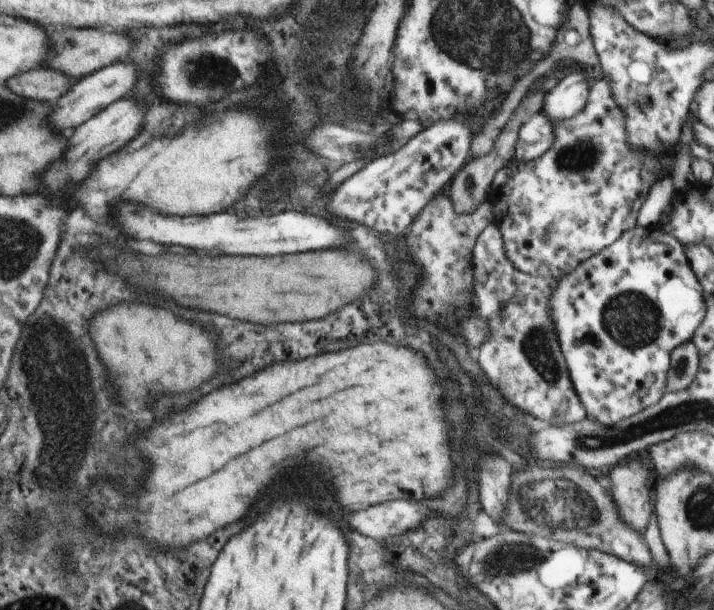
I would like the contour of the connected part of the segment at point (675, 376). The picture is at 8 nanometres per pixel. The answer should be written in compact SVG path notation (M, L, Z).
M689 340L670 352L669 368L665 373L665 394L687 388L697 370L698 352Z

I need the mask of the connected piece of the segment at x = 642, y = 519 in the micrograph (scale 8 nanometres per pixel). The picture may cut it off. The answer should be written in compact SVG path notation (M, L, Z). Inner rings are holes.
M636 456L625 459L625 464L606 471L609 478L608 493L612 498L620 521L643 534L652 511L652 481L654 474Z

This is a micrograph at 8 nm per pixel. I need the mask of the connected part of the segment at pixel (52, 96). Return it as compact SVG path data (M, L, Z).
M39 65L39 68L22 72L21 75L11 78L7 82L7 87L19 96L51 102L51 100L58 101L75 82L75 79L71 79L61 71Z

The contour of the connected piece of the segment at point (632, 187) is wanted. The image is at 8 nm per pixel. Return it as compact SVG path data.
M599 80L599 82L595 82L588 90L589 96L587 96L587 102L585 102L585 106L577 114L574 114L571 118L554 122L553 142L541 156L530 161L511 159L503 167L495 171L494 178L491 181L488 200L492 202L492 207L494 208L494 222L501 230L506 257L522 273L527 273L531 276L551 277L557 280L562 276L569 275L579 263L585 261L590 256L597 255L602 248L609 247L614 240L617 240L619 236L636 225L635 212L643 204L643 200L647 196L647 190L649 190L649 186L653 182L655 160L649 154L639 154L637 149L632 149L630 145L627 146L625 128L623 128L623 114L621 114L621 110L615 106L615 102L611 98L609 82L607 80Z

